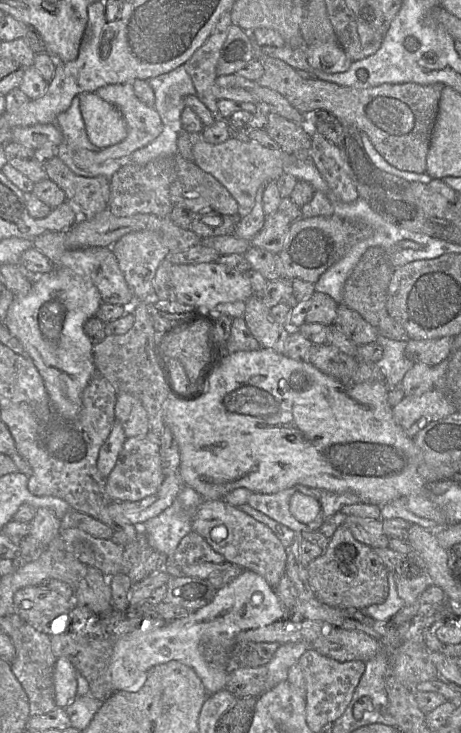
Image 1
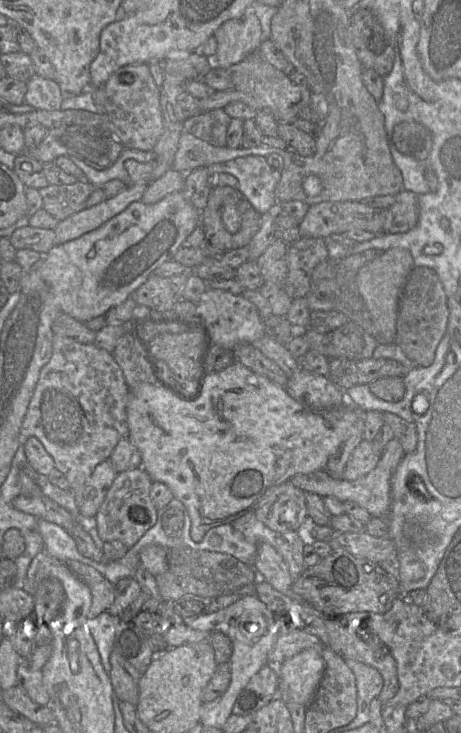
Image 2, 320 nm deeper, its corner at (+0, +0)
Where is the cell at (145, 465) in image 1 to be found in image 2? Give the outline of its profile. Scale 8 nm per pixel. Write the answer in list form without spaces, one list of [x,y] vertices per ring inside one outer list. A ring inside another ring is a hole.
[[[143,467],[116,475],[96,515],[89,521],[95,526],[103,542],[117,540],[129,549],[141,539],[148,529],[154,526],[158,510],[150,498],[152,482]]]

